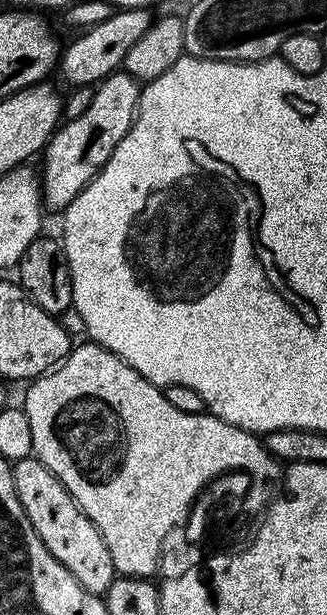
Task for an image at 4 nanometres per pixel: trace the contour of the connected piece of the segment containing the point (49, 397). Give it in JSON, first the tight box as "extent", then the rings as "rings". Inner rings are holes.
{"extent":[21,340,277,578],"rings":[[[90,340],[79,345],[54,370],[28,385],[31,387],[21,408],[29,416],[29,428],[33,431],[33,454],[61,480],[97,532],[101,532],[105,548],[109,548],[109,556],[113,556],[116,575],[150,578],[155,554],[159,554],[159,538],[163,538],[167,526],[187,510],[187,502],[193,502],[191,494],[195,494],[211,474],[219,474],[219,470],[227,470],[227,466],[251,466],[251,470],[271,472],[277,462],[250,430],[237,428],[210,412],[180,412],[165,400],[160,387],[143,378],[104,346]]]}

